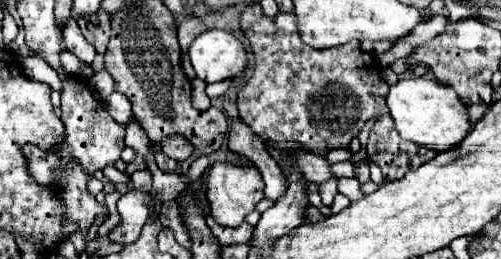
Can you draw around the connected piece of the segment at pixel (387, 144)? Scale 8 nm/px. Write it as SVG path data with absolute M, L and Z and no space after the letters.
M383 115L369 133L367 157L381 167L383 177L389 181L401 179L407 171L417 169L421 163L433 159L437 151L415 147L409 141L403 141L395 131L391 115Z

